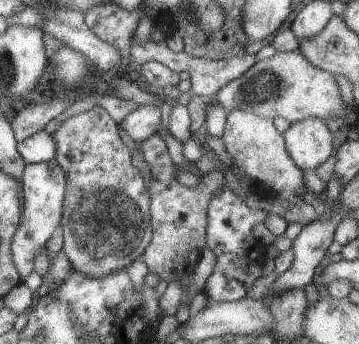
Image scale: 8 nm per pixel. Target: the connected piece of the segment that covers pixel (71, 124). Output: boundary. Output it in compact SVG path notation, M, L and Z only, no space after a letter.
M92 107L90 110L72 115L61 122L60 126L51 134L55 142L55 158L57 165L64 171L66 184L63 196L63 209L58 226L59 233L63 236L62 250L71 268L81 272L82 275L90 278L102 278L109 272L126 269L134 260L142 260L139 256L144 252L144 248L151 239L150 213L149 213L149 190L144 188L144 180L138 169L132 165L130 151L124 145L123 140L118 135L118 126L102 107Z

